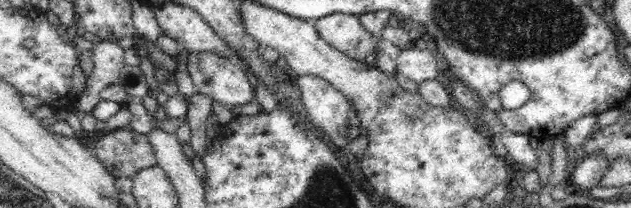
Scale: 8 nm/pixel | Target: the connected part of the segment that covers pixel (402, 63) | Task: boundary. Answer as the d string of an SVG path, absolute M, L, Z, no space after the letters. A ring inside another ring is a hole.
M413 45L402 49L397 64L398 72L416 84L442 78L440 64L435 59L434 52L428 49L419 50Z

